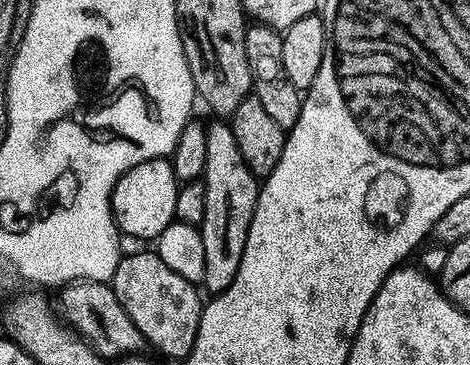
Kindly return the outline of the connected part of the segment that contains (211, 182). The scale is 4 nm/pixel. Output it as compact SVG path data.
M212 122L206 124L208 138L208 158L204 162L201 174L204 186L204 218L200 225L204 238L204 278L201 287L207 288L210 294L217 294L228 290L236 278L236 270L240 270L240 258L244 258L244 246L248 242L248 230L252 226L252 214L256 210L258 201L259 177L248 170L244 158L240 158L240 148L236 146L236 138L232 134L229 123Z

